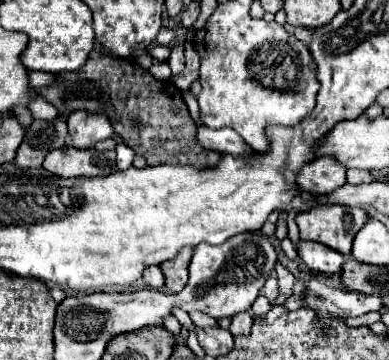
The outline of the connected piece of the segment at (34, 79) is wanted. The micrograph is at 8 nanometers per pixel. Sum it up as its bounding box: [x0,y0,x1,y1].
[29,71,56,88]

